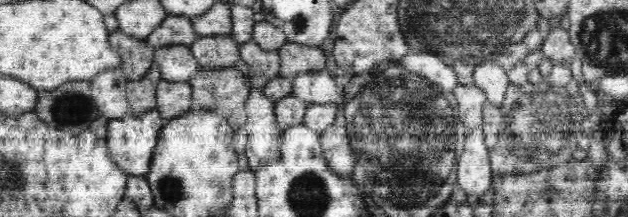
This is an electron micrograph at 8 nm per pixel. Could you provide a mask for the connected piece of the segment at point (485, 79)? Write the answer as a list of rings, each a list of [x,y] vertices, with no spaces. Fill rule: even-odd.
[[[486,61],[475,65],[473,84],[486,93],[488,103],[501,105],[510,83],[507,72],[497,61]]]

